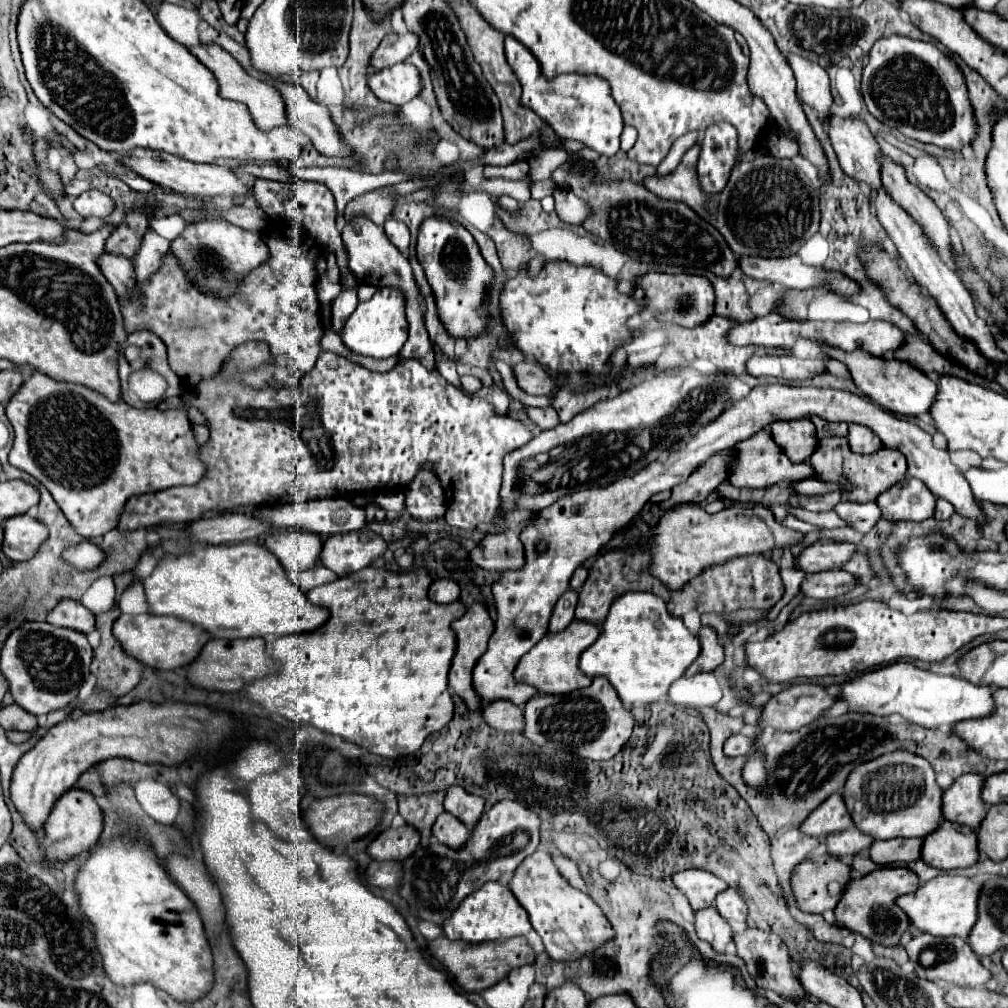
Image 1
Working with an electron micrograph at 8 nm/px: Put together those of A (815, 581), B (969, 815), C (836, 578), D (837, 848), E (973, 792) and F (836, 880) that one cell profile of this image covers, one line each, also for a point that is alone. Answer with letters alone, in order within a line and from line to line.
A C
B E
D
F

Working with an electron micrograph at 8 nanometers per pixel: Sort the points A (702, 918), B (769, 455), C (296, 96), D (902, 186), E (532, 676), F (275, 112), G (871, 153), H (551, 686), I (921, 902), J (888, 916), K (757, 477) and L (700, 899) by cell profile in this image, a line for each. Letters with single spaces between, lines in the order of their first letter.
A
B K
C
D
E H
F
G
I
J
L

